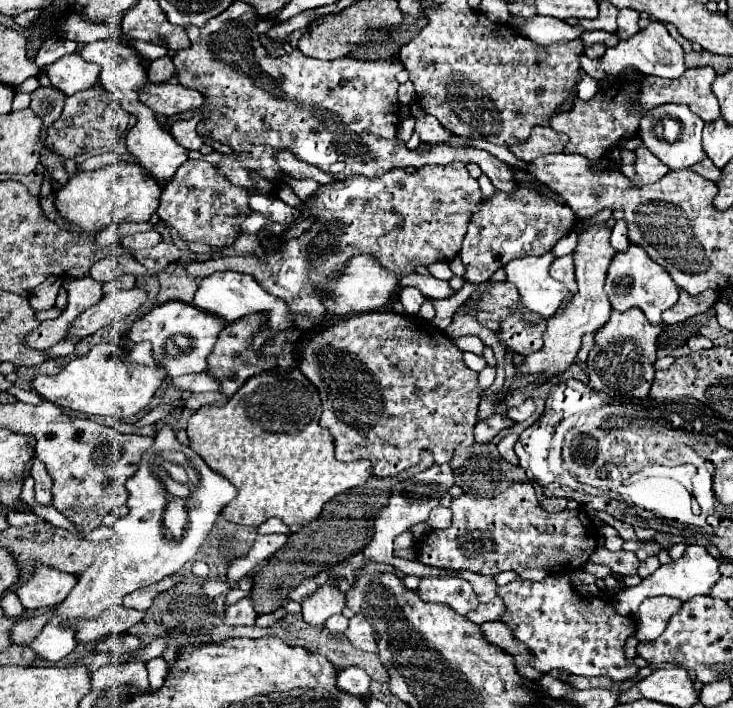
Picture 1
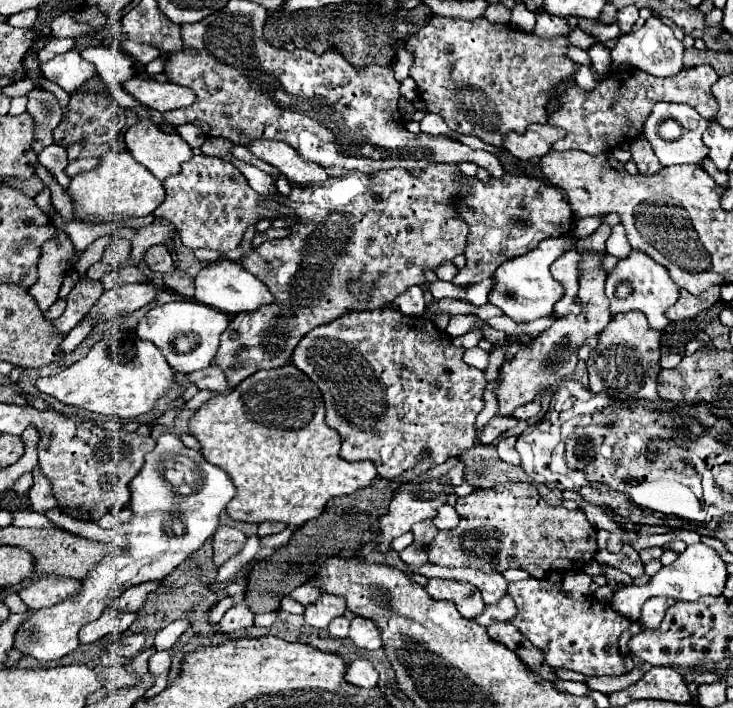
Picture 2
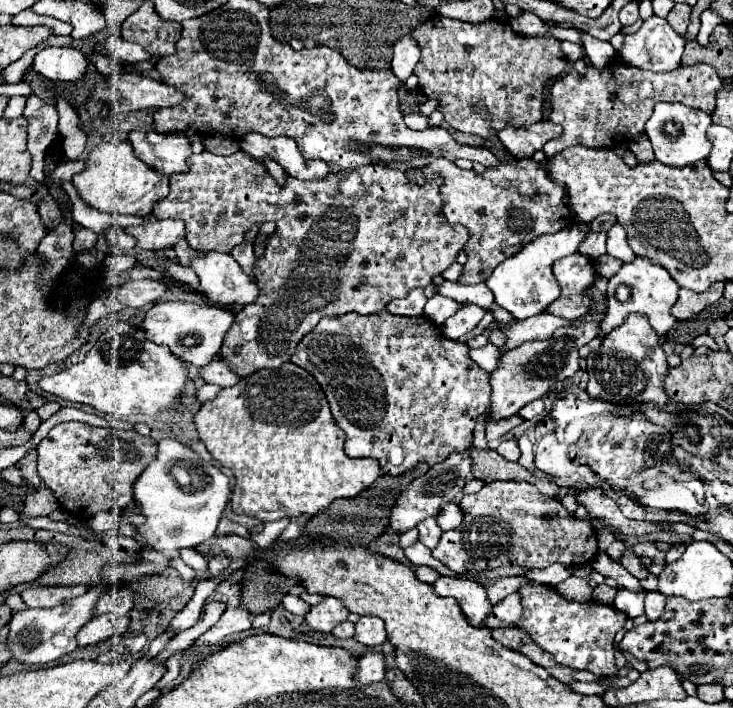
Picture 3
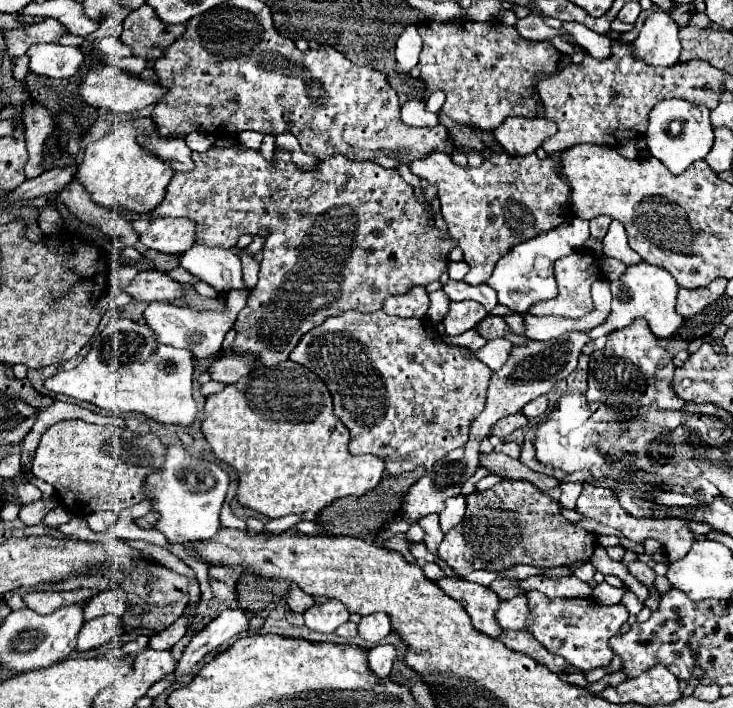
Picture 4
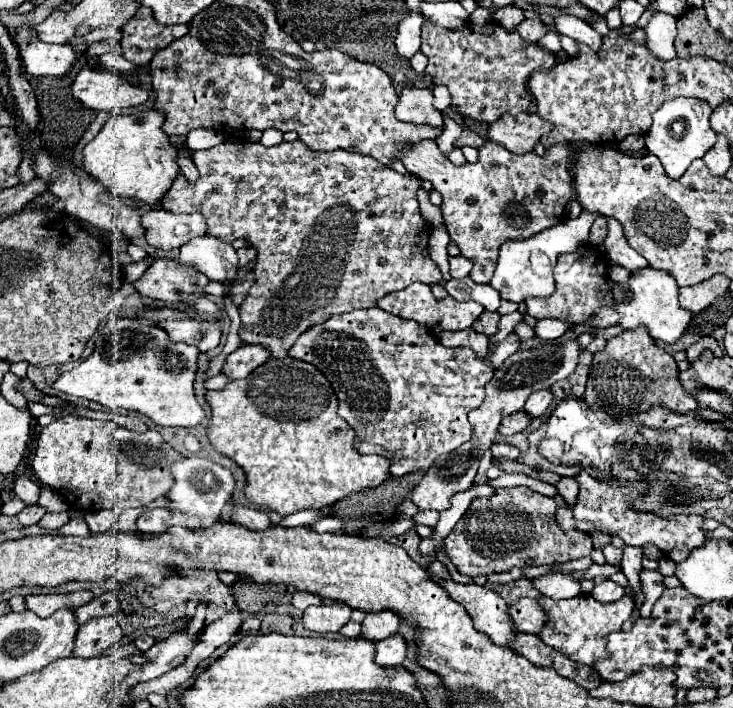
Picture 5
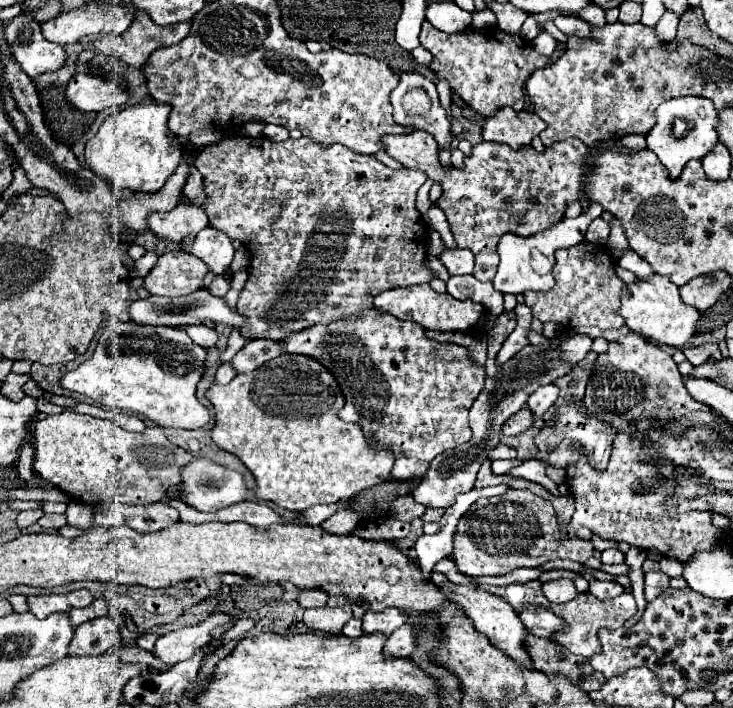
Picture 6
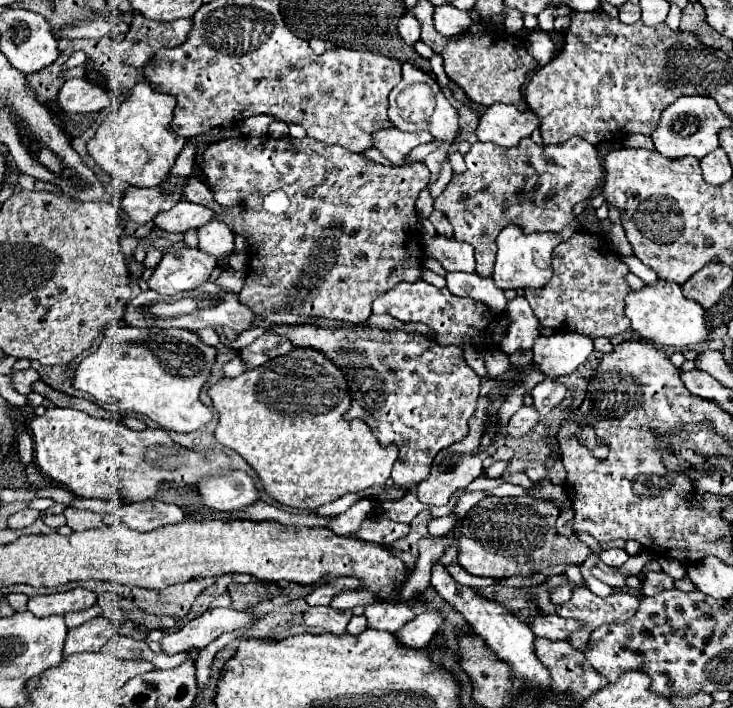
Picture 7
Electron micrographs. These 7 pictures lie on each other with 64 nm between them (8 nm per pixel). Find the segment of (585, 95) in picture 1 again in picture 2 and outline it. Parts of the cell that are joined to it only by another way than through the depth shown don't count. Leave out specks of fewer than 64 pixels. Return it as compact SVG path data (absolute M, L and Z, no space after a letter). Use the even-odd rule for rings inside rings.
M578 66L574 80L576 80L576 84L578 84L584 92L592 92L592 90L596 88L596 78L594 78L592 70L586 68L586 66Z

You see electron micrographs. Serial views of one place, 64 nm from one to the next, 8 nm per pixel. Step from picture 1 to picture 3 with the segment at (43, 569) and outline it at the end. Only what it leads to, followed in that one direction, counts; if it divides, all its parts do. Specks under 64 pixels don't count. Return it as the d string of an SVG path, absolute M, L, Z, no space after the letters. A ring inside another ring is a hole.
M84 584L78 586L30 586L20 592L22 600L28 604L28 608L54 608L56 604L64 604L80 594L84 594L88 588Z

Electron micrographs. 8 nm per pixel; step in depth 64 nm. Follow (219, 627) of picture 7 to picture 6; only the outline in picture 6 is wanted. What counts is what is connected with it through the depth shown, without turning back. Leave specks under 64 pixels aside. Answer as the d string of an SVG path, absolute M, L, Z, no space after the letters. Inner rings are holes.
M224 612L222 614L212 614L196 626L164 634L156 640L156 646L154 646L152 654L158 660L162 660L168 668L172 668L174 664L190 658L198 648L202 648L208 642L210 630L220 626L220 624L226 624L228 620L234 620L234 618L224 614Z

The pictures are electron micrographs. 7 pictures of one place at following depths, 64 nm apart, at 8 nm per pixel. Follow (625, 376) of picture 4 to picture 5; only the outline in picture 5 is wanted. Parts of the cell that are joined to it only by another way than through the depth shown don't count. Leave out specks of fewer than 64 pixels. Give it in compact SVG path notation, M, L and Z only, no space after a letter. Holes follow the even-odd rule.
M644 326L624 330L620 336L610 338L602 352L594 354L584 398L592 398L598 408L616 418L644 412L650 408L648 404L662 404L664 408L682 414L698 408L696 400L680 388L676 360L666 350L656 346L654 338Z

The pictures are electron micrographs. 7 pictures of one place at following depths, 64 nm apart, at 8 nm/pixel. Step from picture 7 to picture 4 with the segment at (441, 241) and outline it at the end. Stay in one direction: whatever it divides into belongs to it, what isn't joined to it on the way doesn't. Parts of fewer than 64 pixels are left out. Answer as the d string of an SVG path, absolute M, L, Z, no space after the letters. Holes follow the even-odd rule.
M450 262L448 266L448 276L450 280L462 280L468 272L468 264L466 262Z

